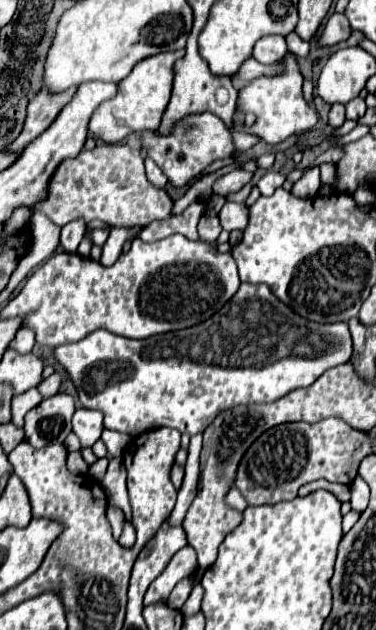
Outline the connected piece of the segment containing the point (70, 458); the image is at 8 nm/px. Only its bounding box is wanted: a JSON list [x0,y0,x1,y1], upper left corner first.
[66,451,88,474]

